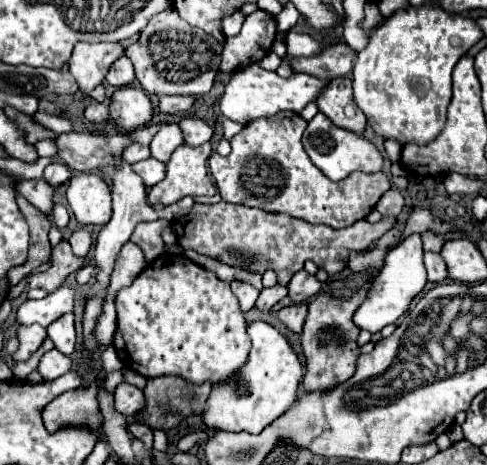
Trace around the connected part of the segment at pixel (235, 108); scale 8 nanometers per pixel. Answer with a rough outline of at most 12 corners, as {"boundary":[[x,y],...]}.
{"boundary":[[257,63],[225,85],[219,109],[249,123],[301,113],[331,79],[283,79]]}

